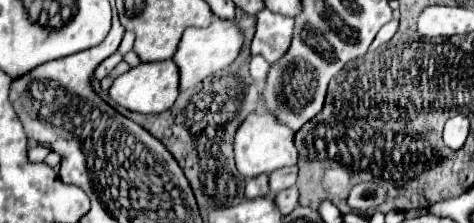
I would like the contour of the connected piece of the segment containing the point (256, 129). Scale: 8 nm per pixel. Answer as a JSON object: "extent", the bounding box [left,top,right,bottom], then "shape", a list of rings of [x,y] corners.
{"extent":[234,110,296,178],"shape":[[[264,110],[252,112],[240,126],[234,138],[234,158],[236,158],[236,168],[244,178],[254,178],[260,174],[272,174],[278,168],[284,166],[294,166],[296,164],[296,146],[294,146],[294,132],[278,124],[276,116]]]}

